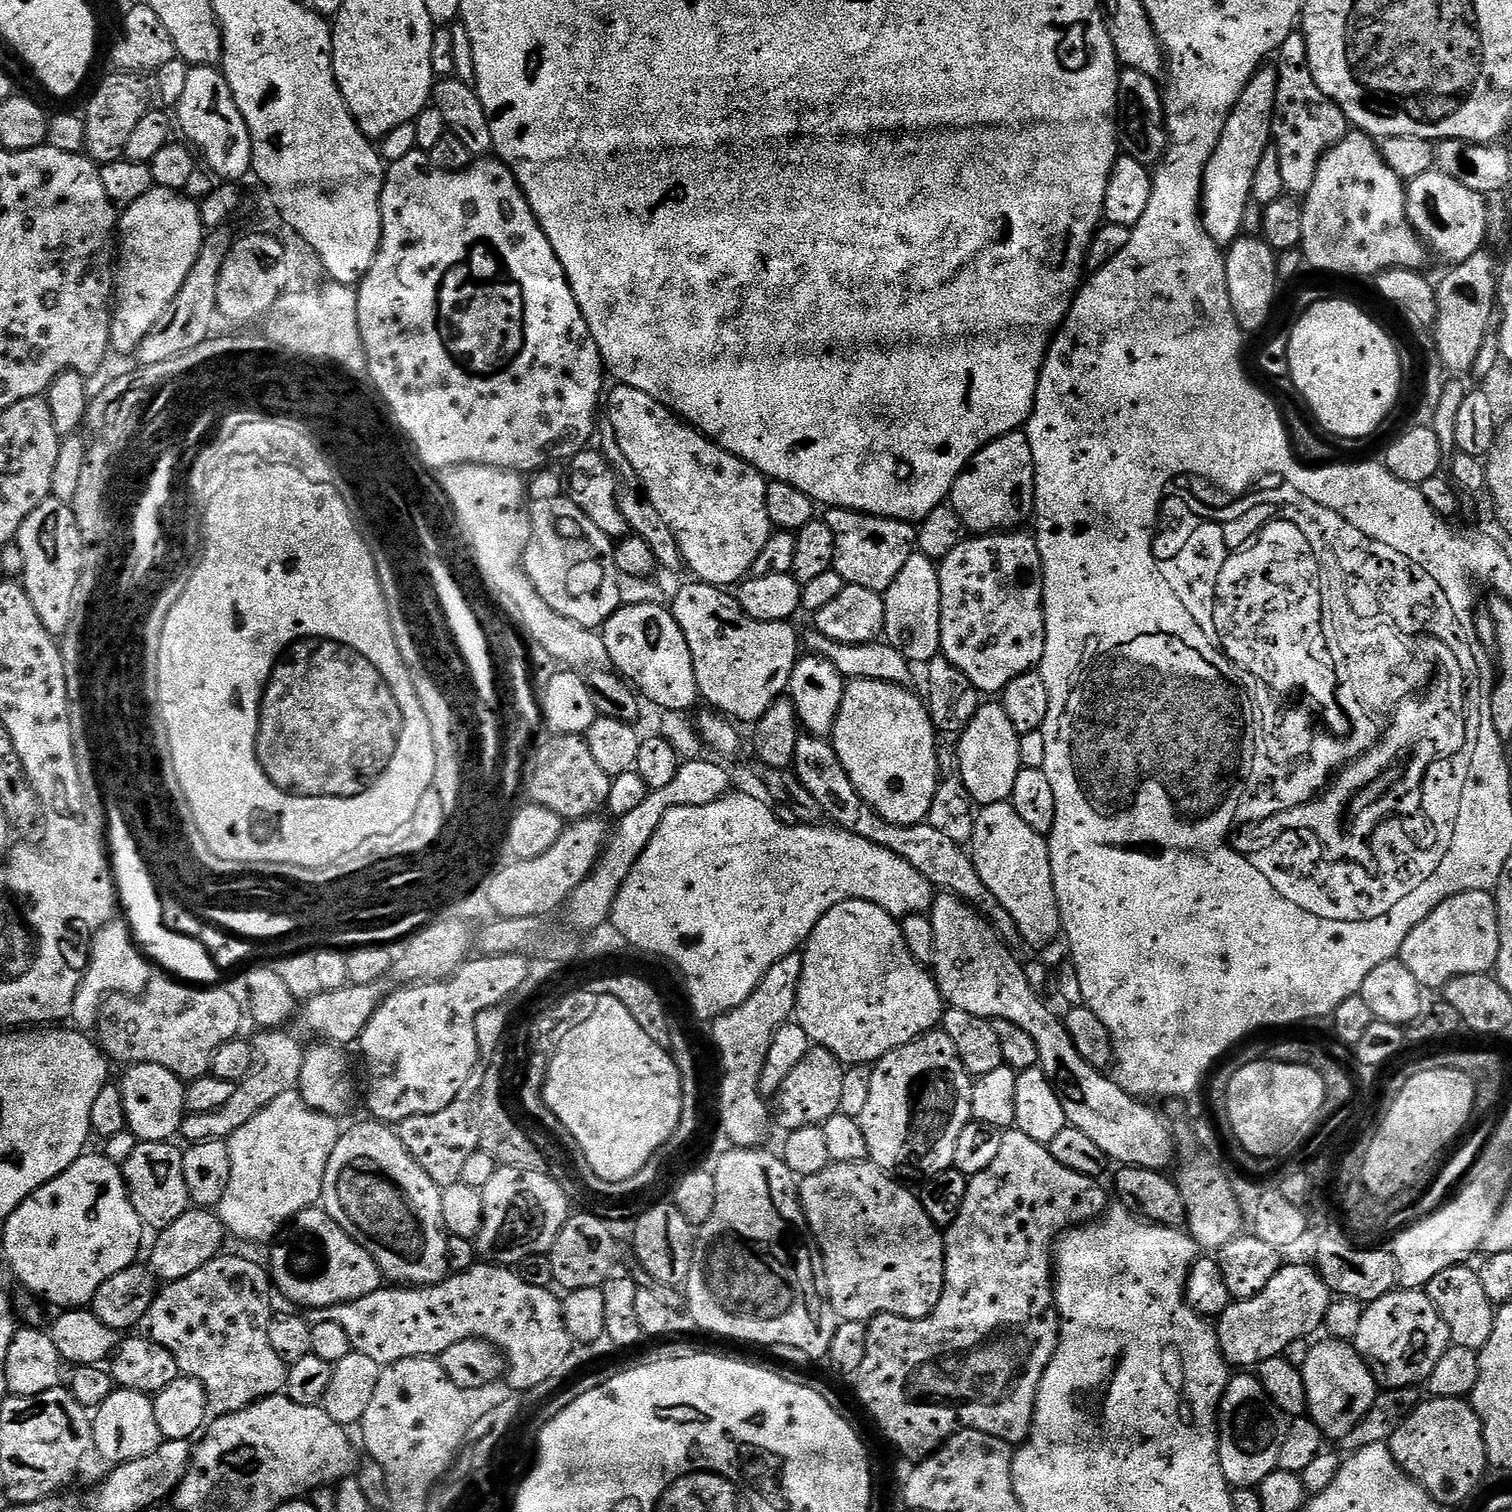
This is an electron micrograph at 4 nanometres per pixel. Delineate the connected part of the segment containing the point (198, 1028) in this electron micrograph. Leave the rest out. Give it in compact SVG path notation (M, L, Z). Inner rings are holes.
M156 974L139 994L114 992L111 996L105 996L100 1001L100 1015L96 1017L94 1029L100 1051L109 1061L117 1060L118 1063L124 1064L123 1066L134 1064L166 1066L166 1070L170 1070L185 1082L209 1075L214 1054L226 1042L241 1035L240 1023L244 1020L235 994L220 987L193 986L164 974Z

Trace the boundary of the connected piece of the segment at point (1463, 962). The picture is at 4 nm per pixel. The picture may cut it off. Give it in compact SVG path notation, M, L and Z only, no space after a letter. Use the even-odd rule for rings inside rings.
M1463 892L1449 896L1402 942L1398 959L1418 978L1425 990L1442 990L1451 980L1466 974L1488 974L1498 958L1498 914L1492 892Z

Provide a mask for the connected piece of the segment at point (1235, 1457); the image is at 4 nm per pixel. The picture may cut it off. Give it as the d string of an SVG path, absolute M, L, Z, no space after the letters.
M1236 1374L1229 1379L1218 1409L1218 1454L1229 1485L1256 1488L1262 1478L1277 1471L1282 1428L1276 1425L1276 1419L1278 1413L1255 1375Z

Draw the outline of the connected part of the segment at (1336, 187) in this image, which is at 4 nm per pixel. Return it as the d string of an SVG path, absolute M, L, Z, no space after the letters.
M1359 130L1349 131L1324 153L1320 165L1316 167L1310 190L1302 200L1304 213L1300 248L1307 267L1317 268L1320 272L1333 272L1336 276L1369 278L1375 278L1391 268L1423 269L1430 252L1408 220L1407 197L1405 181L1400 180L1390 166L1386 166L1377 141Z

